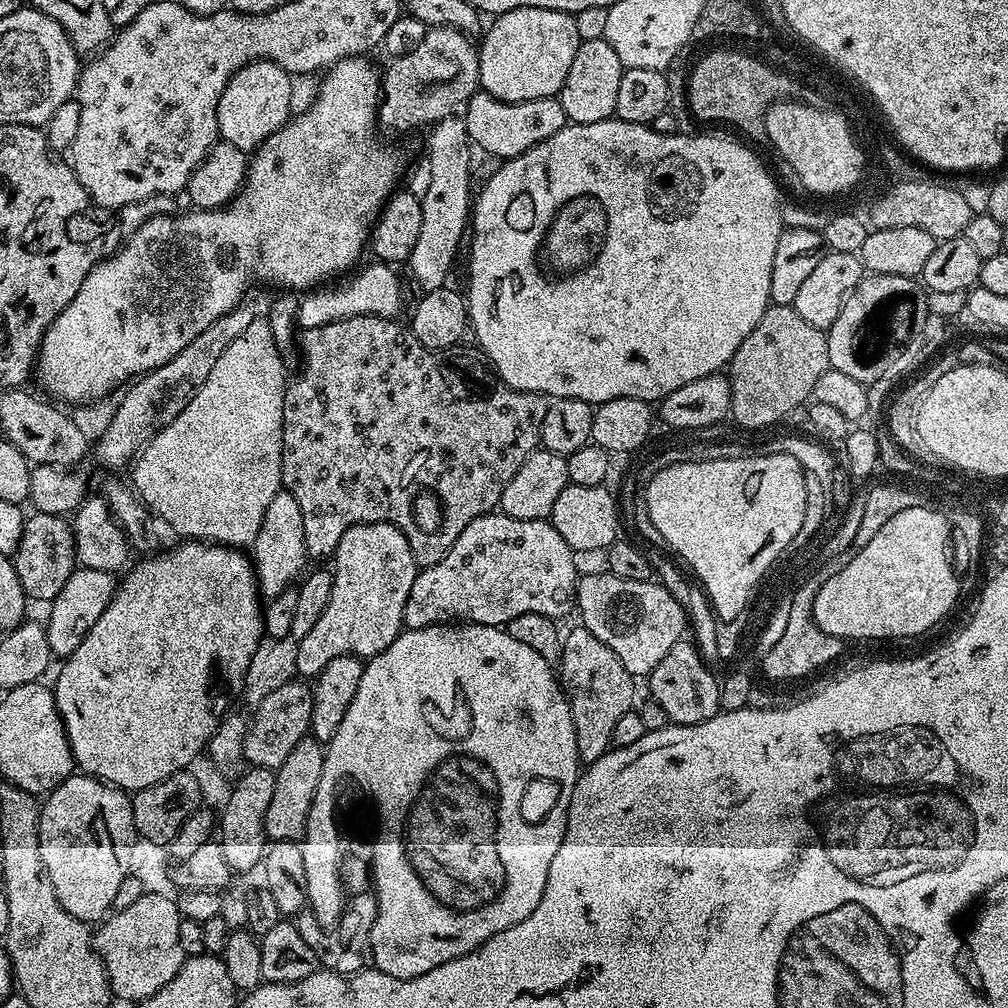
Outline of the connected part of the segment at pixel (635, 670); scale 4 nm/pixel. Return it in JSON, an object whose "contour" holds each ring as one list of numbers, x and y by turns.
{"contour":[[601,570,593,576,581,575,576,585,575,607,579,623,588,628,598,642,606,642,606,646,618,654,618,662,622,662,634,678,648,677,654,666,666,658,670,646,685,635,685,605,672,597,670,589,656,583,652,580,634,582]]}

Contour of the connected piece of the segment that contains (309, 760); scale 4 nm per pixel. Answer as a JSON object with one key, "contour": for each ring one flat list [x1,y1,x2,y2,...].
{"contour":[[306,738,290,750,286,762,275,769,276,781,274,794,270,798,270,806,266,806,264,834,269,841,299,841,304,835,306,818,310,814,310,806,314,802,314,790,318,790,318,781,322,779,322,762,325,745,321,741]]}

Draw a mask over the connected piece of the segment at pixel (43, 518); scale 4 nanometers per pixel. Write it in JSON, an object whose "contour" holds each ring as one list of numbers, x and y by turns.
{"contour":[[33,511,25,519,22,542,16,551,14,563,18,570,18,582,22,582,22,590,29,601,53,600,58,590,66,586,66,578,70,578,70,574,78,567,71,523,64,516]]}

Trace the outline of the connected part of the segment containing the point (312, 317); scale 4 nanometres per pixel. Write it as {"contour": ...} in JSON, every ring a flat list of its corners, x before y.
{"contour":[[365,263,359,270,331,286,320,286,301,295,296,310,297,325,301,329,317,328,351,316,381,316,387,320,396,320,404,308,404,288,400,285,399,274,396,273,399,271,391,264,371,263]]}

